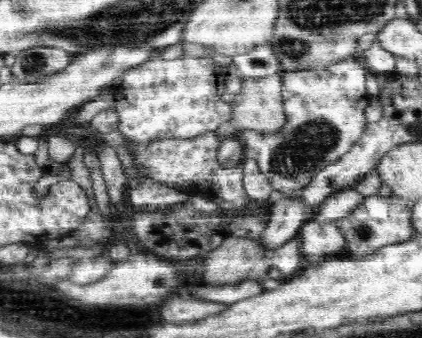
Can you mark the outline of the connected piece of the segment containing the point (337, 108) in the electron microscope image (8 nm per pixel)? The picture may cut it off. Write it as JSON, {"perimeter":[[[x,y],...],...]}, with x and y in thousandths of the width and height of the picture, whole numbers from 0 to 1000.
{"perimeter":[[[825,172],[820,183],[799,183],[787,195],[749,198],[725,207],[668,210],[671,325],[678,334],[678,367],[664,385],[640,396],[611,393],[602,385],[569,382],[559,405],[573,417],[576,462],[581,470],[602,470],[616,509],[630,518],[649,562],[673,574],[718,559],[780,485],[796,479],[834,444],[839,426],[858,408],[872,361],[863,331],[882,287],[867,269],[867,222],[877,210],[858,201],[844,178]]]}

